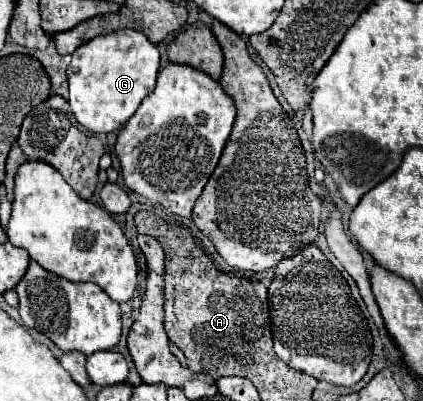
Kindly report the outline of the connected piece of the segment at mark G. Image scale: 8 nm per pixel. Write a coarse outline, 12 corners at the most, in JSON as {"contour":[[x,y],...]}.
{"contour":[[139,31],[77,47],[69,105],[91,133],[153,91],[159,49]]}

